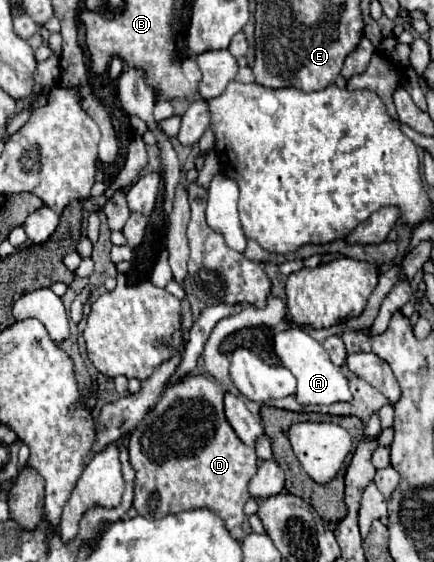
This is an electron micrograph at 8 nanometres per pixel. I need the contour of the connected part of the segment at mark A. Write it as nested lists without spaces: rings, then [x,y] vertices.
[[[290,327],[278,333],[274,337],[274,351],[284,363],[284,367],[288,367],[298,381],[296,401],[300,405],[332,405],[340,401],[352,401],[348,379],[344,377],[342,369],[330,361],[322,343],[314,341],[314,337],[310,337],[302,327]]]

